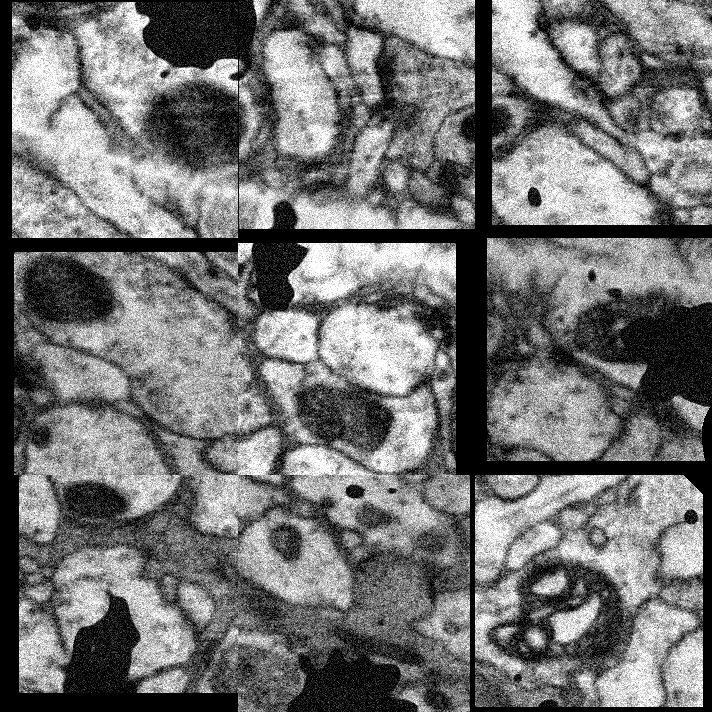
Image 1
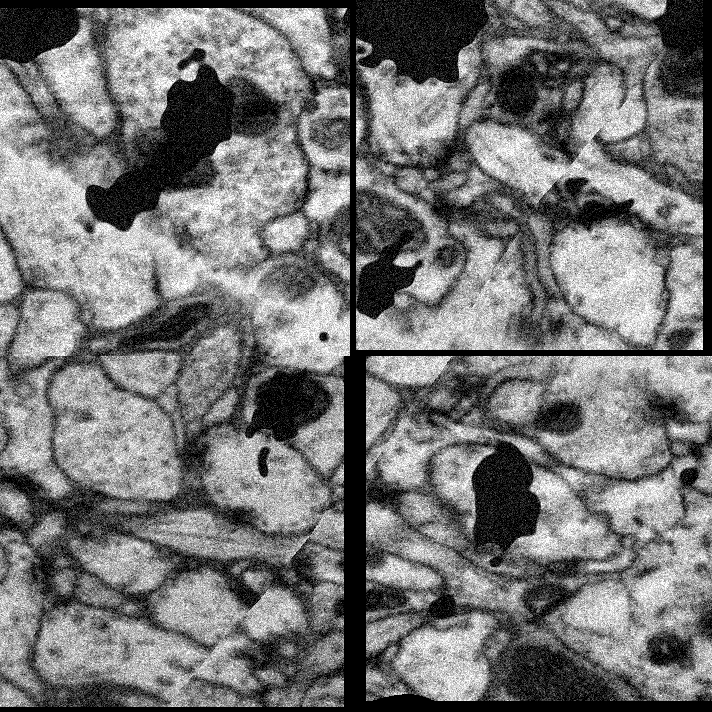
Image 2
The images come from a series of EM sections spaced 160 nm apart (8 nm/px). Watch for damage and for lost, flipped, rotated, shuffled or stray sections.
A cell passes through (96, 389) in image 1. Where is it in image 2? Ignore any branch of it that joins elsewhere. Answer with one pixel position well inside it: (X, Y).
(147, 366)

